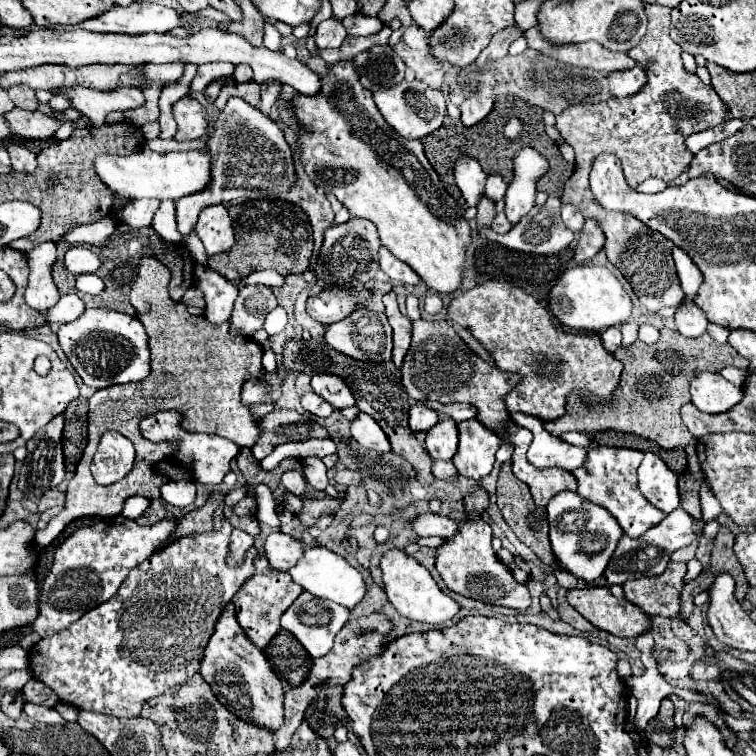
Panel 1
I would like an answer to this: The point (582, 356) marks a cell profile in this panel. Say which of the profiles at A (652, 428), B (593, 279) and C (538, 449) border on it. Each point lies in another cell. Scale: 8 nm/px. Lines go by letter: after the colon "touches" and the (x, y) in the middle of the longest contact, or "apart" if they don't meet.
A: touches (618, 380)
B: touches (583, 330)
C: touches (528, 414)

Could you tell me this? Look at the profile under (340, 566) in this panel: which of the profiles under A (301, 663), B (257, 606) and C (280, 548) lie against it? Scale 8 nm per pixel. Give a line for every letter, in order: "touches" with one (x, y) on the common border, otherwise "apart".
A: apart
B: touches (295, 582)
C: touches (298, 560)

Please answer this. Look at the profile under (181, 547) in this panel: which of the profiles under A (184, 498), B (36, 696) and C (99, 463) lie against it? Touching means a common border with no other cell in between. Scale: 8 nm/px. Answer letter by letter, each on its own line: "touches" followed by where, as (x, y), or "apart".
A: apart
B: touches (48, 686)
C: apart

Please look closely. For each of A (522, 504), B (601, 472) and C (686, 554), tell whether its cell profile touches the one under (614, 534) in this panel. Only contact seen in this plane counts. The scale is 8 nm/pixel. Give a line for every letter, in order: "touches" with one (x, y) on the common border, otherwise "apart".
A: touches (549, 537)
B: touches (604, 507)
C: apart

